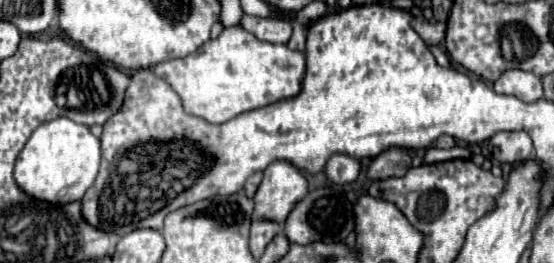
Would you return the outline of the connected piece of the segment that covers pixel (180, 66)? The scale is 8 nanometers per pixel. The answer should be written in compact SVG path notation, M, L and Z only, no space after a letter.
M240 25L224 27L220 37L208 39L208 43L184 59L166 59L152 67L154 75L160 75L178 93L184 111L208 123L226 123L240 113L298 95L304 69L304 53L292 51L286 45L260 41Z

